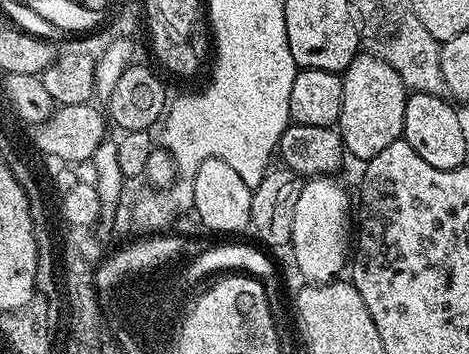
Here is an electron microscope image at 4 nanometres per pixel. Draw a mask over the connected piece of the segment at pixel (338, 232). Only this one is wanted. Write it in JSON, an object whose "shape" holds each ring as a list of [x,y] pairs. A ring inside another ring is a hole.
{"shape":[[[312,177],[301,186],[294,205],[294,229],[290,252],[308,283],[331,283],[350,259],[348,195],[336,177]]]}

